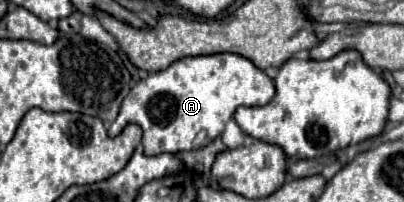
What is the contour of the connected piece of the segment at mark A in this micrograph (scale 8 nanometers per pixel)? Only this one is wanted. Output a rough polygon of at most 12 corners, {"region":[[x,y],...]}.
{"region":[[240,54],[182,58],[134,84],[108,134],[195,150],[272,100]]}

